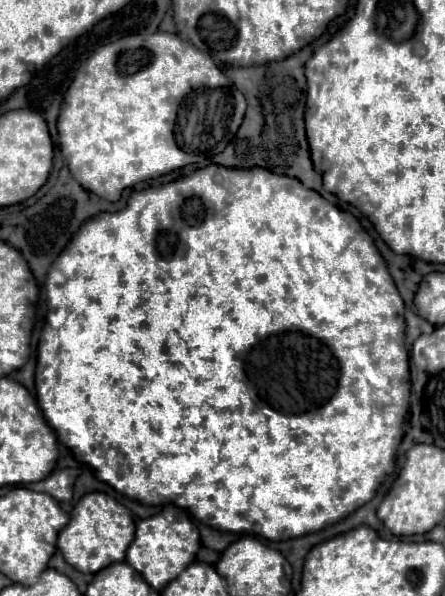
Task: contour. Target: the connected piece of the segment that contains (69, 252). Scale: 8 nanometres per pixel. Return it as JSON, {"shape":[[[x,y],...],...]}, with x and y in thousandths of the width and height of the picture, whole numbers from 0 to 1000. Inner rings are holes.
{"shape":[[[465,277],[443,284],[438,290],[409,295],[391,304],[357,312],[339,312],[321,319],[301,319],[285,337],[283,347],[270,354],[247,357],[234,356],[204,364],[191,371],[178,384],[178,391],[155,404],[155,414],[124,435],[124,441],[110,451],[99,477],[106,492],[106,532],[101,545],[92,552],[88,565],[88,602],[83,602],[83,619],[79,622],[81,671],[97,690],[101,706],[110,716],[133,730],[128,737],[146,747],[173,770],[182,770],[189,779],[211,790],[218,804],[245,810],[254,820],[267,827],[317,841],[326,847],[371,847],[389,844],[398,851],[420,854],[438,871],[497,888],[497,891],[524,891],[524,894],[569,894],[609,908],[636,908],[636,904],[658,904],[676,901],[703,891],[726,888],[730,881],[757,878],[762,871],[780,867],[811,847],[820,847],[847,824],[852,810],[865,804],[874,790],[888,784],[888,757],[910,728],[910,698],[919,691],[921,668],[921,621],[919,592],[906,572],[910,572],[910,512],[906,502],[870,455],[865,435],[852,428],[838,401],[829,391],[811,381],[811,374],[780,354],[757,354],[753,344],[730,337],[712,320],[699,320],[676,310],[676,304],[645,297],[645,294],[622,294],[609,287],[596,287],[587,280],[569,284],[528,284],[528,280],[497,280],[497,277]]]}

